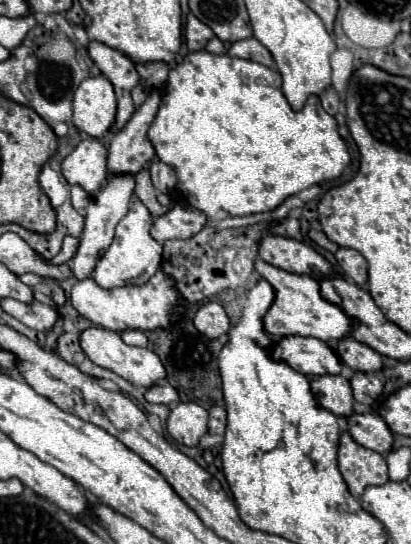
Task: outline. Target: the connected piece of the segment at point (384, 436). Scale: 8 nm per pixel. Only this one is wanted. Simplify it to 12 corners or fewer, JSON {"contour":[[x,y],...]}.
{"contour":[[351,414],[351,436],[387,454],[393,432],[377,414]]}

